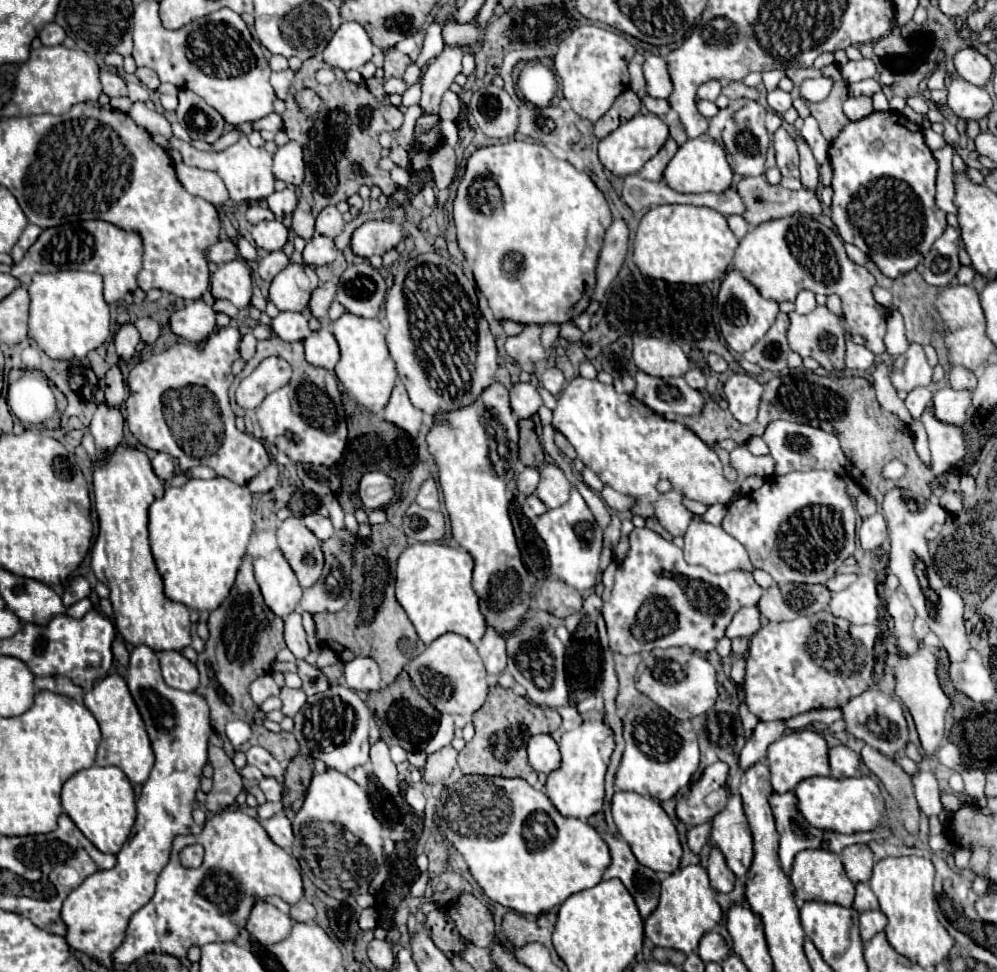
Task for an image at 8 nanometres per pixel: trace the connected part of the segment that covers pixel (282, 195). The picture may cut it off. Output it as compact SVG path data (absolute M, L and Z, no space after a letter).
M285 188L283 192L273 192L267 198L267 204L269 204L269 210L277 216L277 220L283 220L285 214L291 214L295 210L297 196L291 188Z

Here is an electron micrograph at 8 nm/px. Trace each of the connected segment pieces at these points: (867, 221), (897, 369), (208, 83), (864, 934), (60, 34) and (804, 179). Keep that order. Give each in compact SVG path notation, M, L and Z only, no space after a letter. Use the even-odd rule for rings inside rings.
M873 112L857 122L849 122L843 132L831 142L831 148L829 148L829 160L831 160L831 166L833 166L833 204L831 204L831 220L833 224L837 226L837 232L839 236L843 238L843 242L851 242L855 244L861 252L865 252L877 266L879 270L889 276L889 278L899 278L903 274L907 274L909 270L915 270L919 266L919 262L923 260L923 254L919 250L931 250L931 244L945 232L947 228L947 222L945 222L945 212L937 208L935 204L935 174L937 174L937 162L931 154L931 150L927 148L925 140L923 140L923 130L919 124L915 122L909 122L905 116L897 114L897 112ZM875 142L881 142L881 148L875 148Z
M911 344L909 350L895 358L891 368L891 384L895 390L911 392L919 386L931 384L933 368L927 364L925 352L919 344Z
M141 2L135 8L133 20L133 58L137 66L155 70L161 82L171 82L195 92L231 126L251 124L273 112L277 96L269 82L269 62L263 46L253 40L247 24L237 12L221 8L179 30L165 30L159 20L159 4Z
M869 910L861 914L861 938L869 942L875 934L883 932L887 926L887 916L881 910Z
M55 22L45 24L43 30L39 32L39 40L41 40L45 46L59 46L59 44L63 44L63 40L65 40L65 30L63 30L59 24L55 24Z
M803 138L797 140L797 146L799 146L799 154L801 154L801 184L803 188L807 190L817 190L819 186L819 168L817 168L817 162L809 150L809 146L805 144Z

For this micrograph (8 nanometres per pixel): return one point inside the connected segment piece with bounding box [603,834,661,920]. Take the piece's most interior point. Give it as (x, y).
(642, 883)

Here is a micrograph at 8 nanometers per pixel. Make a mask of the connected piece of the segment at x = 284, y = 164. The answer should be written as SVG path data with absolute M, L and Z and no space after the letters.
M289 142L281 146L273 156L273 174L277 180L283 180L285 184L301 186L305 172L303 162L303 150L297 142Z

